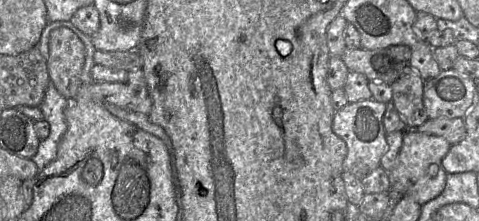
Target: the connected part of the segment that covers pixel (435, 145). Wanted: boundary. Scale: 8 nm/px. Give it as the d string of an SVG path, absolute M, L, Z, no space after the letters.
M415 129L404 132L403 143L393 169L388 172L390 191L399 196L409 196L419 205L437 197L445 188L447 172L442 166L442 159L451 144L441 136L424 134Z

